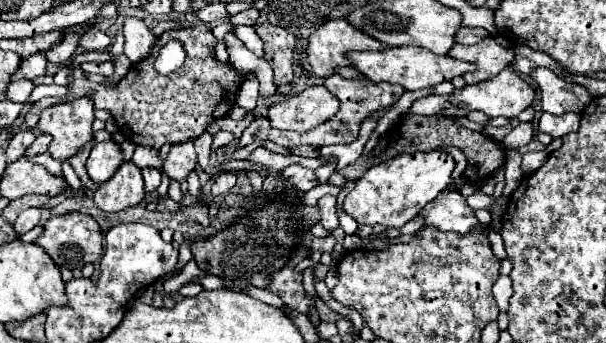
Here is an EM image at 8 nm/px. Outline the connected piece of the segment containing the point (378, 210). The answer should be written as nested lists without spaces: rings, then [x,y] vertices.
[[[414,152],[400,154],[378,166],[372,166],[344,198],[344,212],[350,214],[360,226],[382,224],[388,228],[402,228],[412,220],[428,202],[432,202],[448,184],[456,162],[446,152]]]

